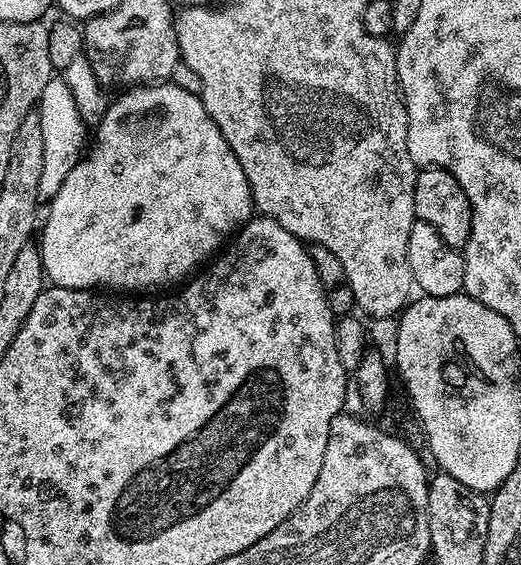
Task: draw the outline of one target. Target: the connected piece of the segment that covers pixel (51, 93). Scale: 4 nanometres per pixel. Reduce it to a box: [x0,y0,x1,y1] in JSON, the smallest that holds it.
[36,78,86,204]

